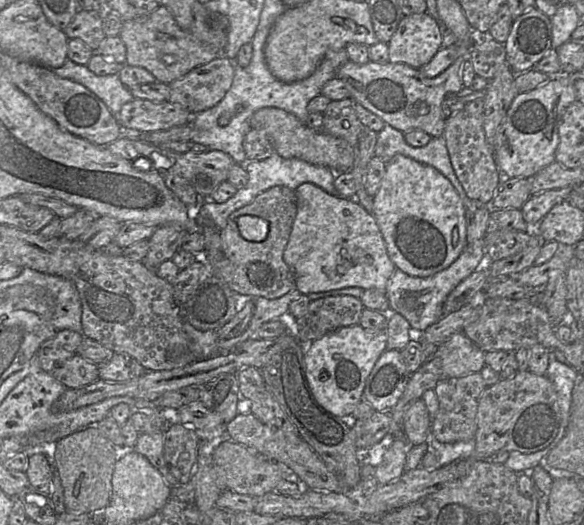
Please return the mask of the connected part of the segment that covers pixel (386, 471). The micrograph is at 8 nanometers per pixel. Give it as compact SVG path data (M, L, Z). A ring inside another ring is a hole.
M395 438L384 453L381 463L375 466L375 477L379 485L397 480L405 472L405 462L410 443L407 439Z

